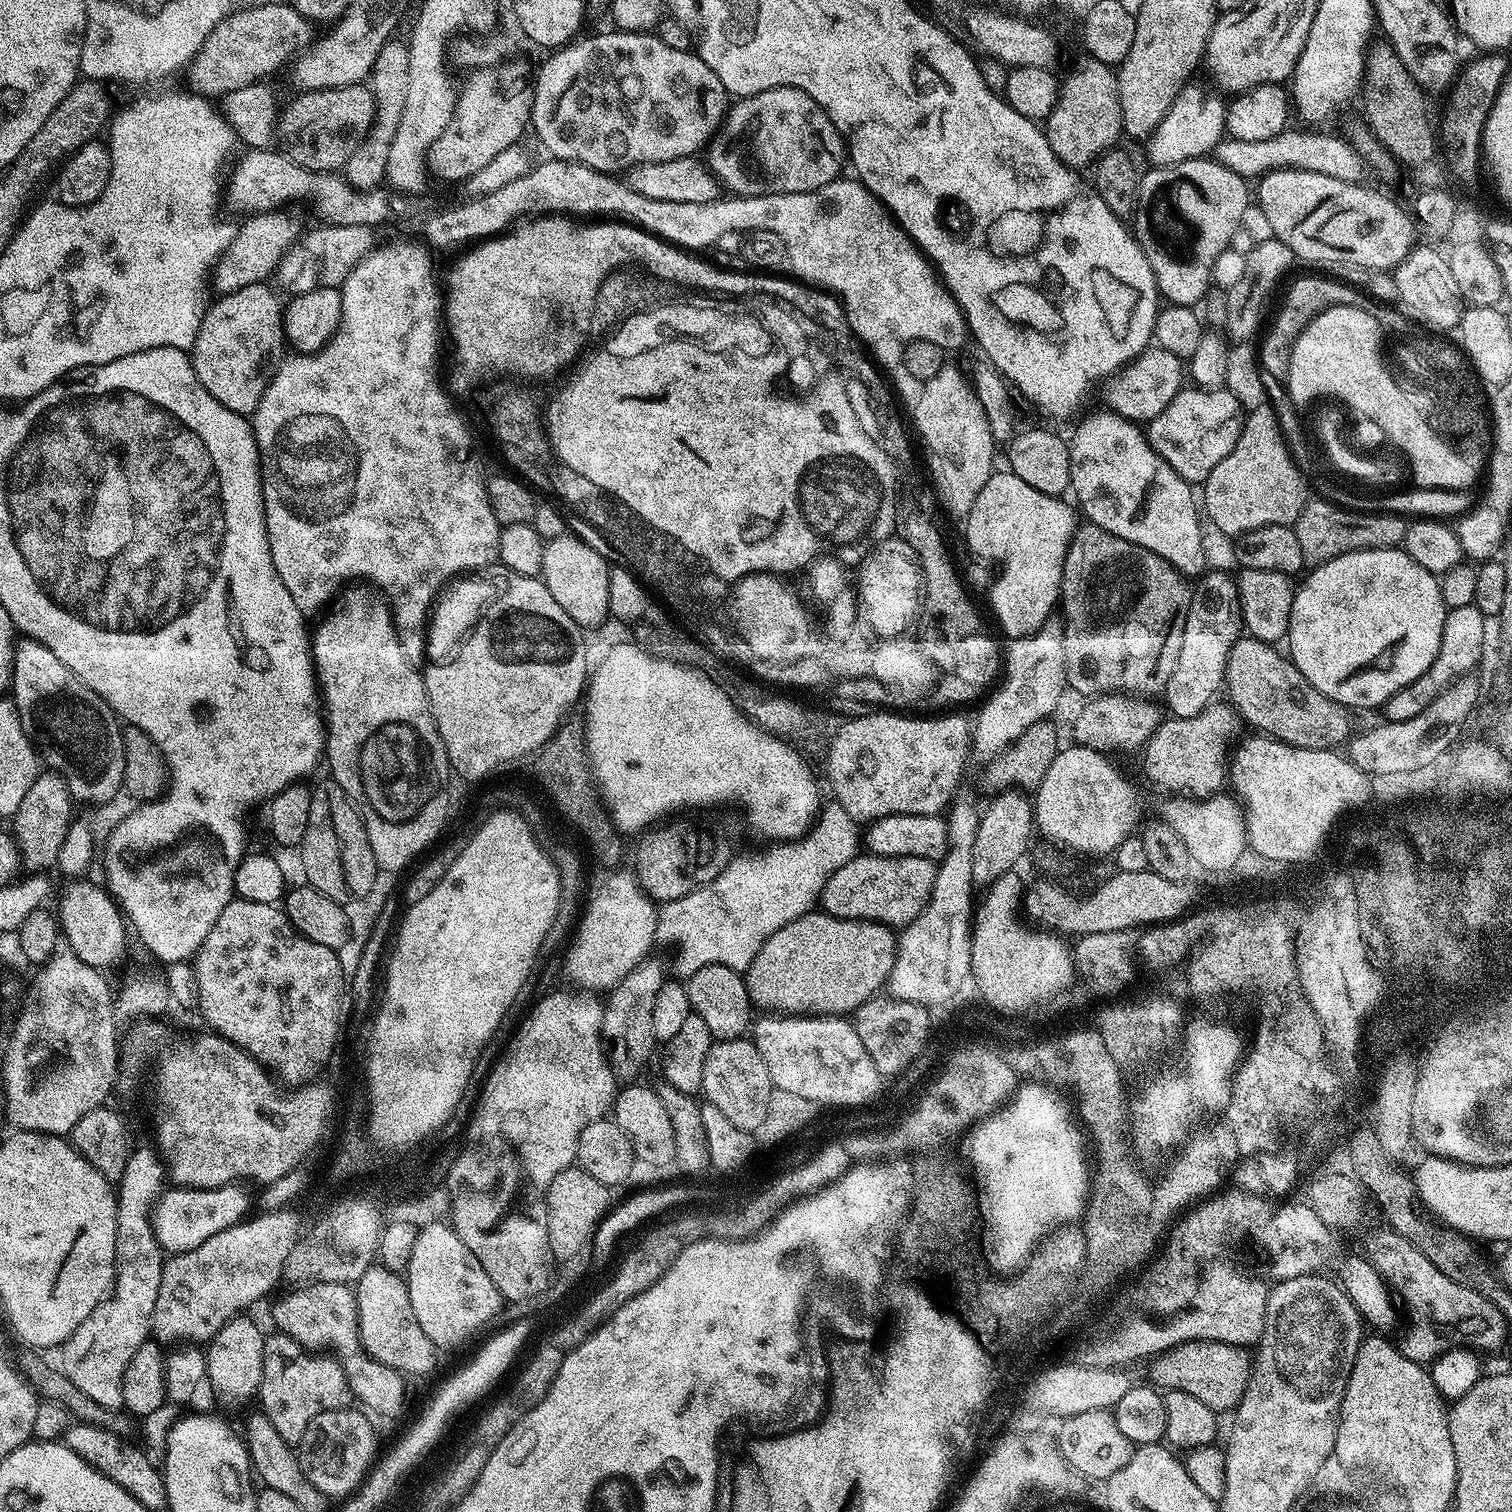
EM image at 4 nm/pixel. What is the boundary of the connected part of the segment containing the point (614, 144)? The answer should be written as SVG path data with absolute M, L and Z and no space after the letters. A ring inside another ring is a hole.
M611 30L612 32L608 32L606 34L598 34L596 36L592 36L590 38L586 38L580 42L575 41L570 45L561 47L557 49L554 53L551 53L551 56L542 66L539 74L536 74L534 80L534 87L535 87L535 102L532 103L532 119L530 121L533 133L536 132L539 140L544 144L545 148L549 151L548 154L553 159L558 160L566 160L566 161L574 161L577 164L584 164L590 166L596 172L607 172L609 174L618 174L620 170L627 171L634 167L637 167L641 164L648 164L648 163L662 163L664 161L672 161L673 159L678 158L686 158L686 157L693 157L694 155L698 154L698 151L701 152L715 139L715 136L719 133L719 130L723 127L725 123L727 113L730 108L730 93L725 90L722 82L719 81L718 76L714 72L714 70L710 69L710 66L703 62L696 53L693 51L687 50L676 50L671 46L667 46L662 42L662 40L655 34L655 33L638 33L638 32L622 32L619 30Z

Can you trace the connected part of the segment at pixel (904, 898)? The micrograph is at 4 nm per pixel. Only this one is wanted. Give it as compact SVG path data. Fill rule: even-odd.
M857 854L826 882L823 911L844 920L875 920L878 924L905 926L928 905L936 870L937 865L926 858Z

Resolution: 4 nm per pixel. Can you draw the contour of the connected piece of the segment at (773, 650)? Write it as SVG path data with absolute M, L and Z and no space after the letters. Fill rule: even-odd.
M764 572L756 578L748 578L736 592L734 598L734 620L740 628L739 635L750 642L755 657L762 654L781 664L792 663L809 655L810 622L804 604L796 604L790 594L774 582L775 573L764 578Z

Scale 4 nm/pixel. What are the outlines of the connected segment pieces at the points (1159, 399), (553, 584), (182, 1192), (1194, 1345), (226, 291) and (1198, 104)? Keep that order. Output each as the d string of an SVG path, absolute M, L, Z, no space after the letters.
M1155 346L1145 348L1103 381L1104 400L1108 403L1105 405L1133 422L1147 422L1158 418L1158 414L1162 414L1162 410L1166 410L1166 406L1170 406L1170 402L1180 392L1180 364L1181 357L1170 354L1170 350Z
M565 534L562 538L547 541L542 558L542 579L554 602L558 602L558 606L562 606L562 610L574 618L580 629L589 630L609 619L610 563L604 552L605 557L584 540L587 539L576 534Z
M169 1187L155 1201L150 1212L153 1234L156 1236L156 1241L160 1244L161 1249L168 1254L189 1252L202 1246L202 1242L206 1242L206 1238L214 1238L214 1234L240 1223L249 1213L247 1212L248 1196L240 1188L243 1187Z
M1191 1340L1180 1344L1167 1352L1161 1352L1151 1361L1151 1383L1160 1390L1177 1388L1186 1394L1194 1394L1194 1398L1202 1398L1206 1406L1210 1406L1217 1414L1235 1409L1248 1385L1250 1356L1238 1344L1217 1344L1202 1340Z
M257 212L249 215L240 229L231 233L226 250L210 269L210 284L217 288L220 296L234 294L242 286L254 286L267 281L276 271L286 250L298 238L298 231L292 225L286 212Z
M1189 86L1174 98L1170 110L1158 122L1154 131L1147 137L1148 164L1152 166L1163 166L1166 164L1177 164L1187 160L1198 160L1213 151L1213 148L1222 137L1224 131L1224 110L1226 104L1222 99L1208 100L1208 96L1200 88Z

